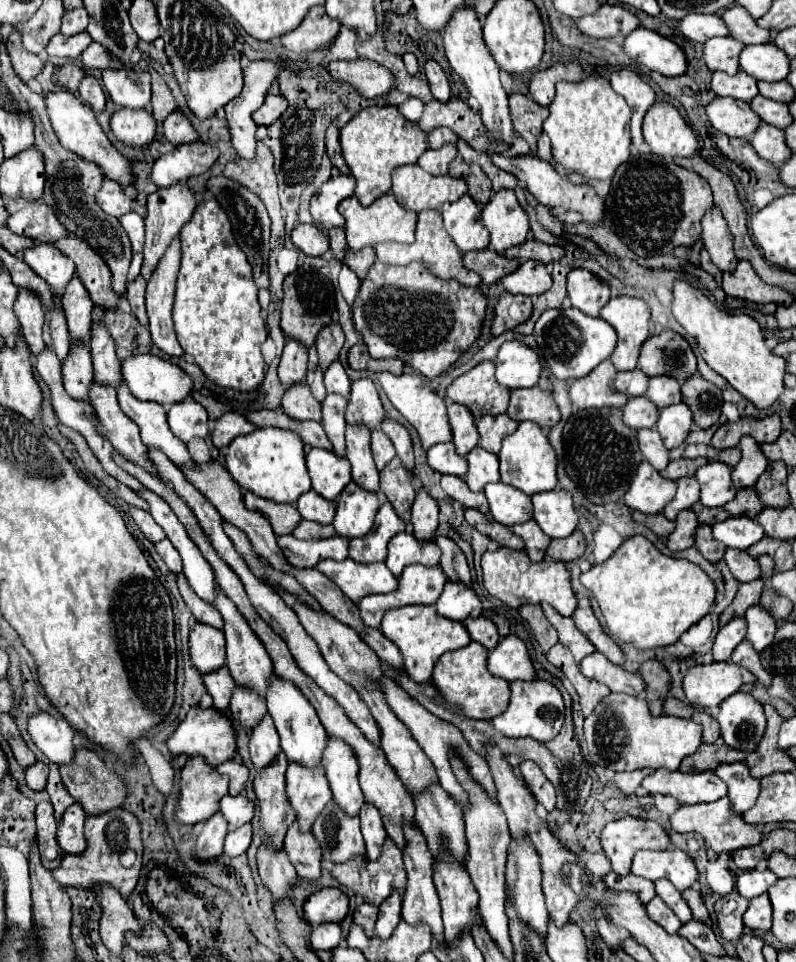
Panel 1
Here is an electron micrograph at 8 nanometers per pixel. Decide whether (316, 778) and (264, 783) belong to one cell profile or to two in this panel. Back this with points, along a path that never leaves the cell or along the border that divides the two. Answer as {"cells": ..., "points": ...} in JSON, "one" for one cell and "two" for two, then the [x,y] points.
{"cells":"two","points":[[290,763],[285,774],[285,780],[287,800],[290,800],[292,811],[295,812],[295,820]]}

